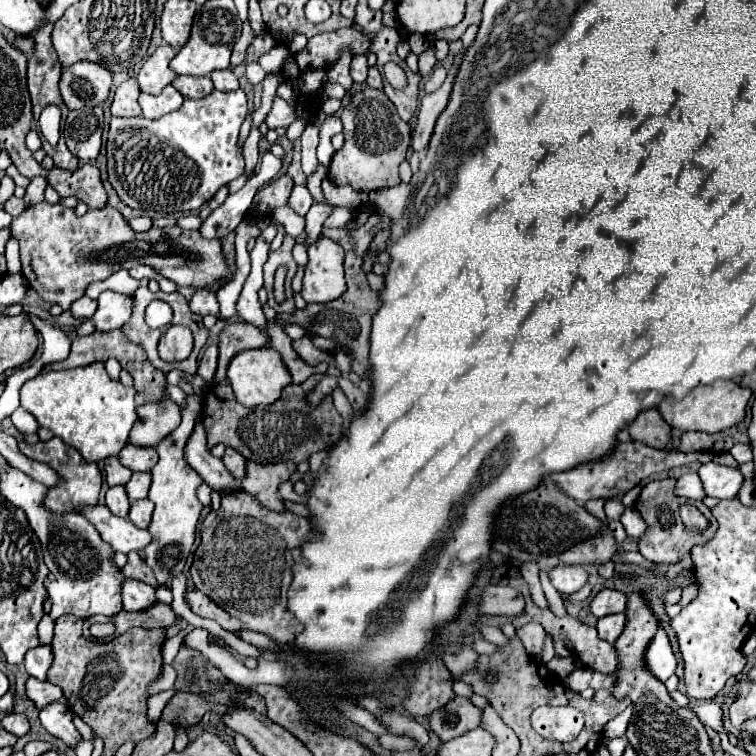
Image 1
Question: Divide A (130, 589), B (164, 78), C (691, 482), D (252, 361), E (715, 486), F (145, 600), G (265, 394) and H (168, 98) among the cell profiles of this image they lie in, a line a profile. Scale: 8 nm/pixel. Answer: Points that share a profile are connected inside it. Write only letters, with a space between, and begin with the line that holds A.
A F
B
C
D G
E
H

